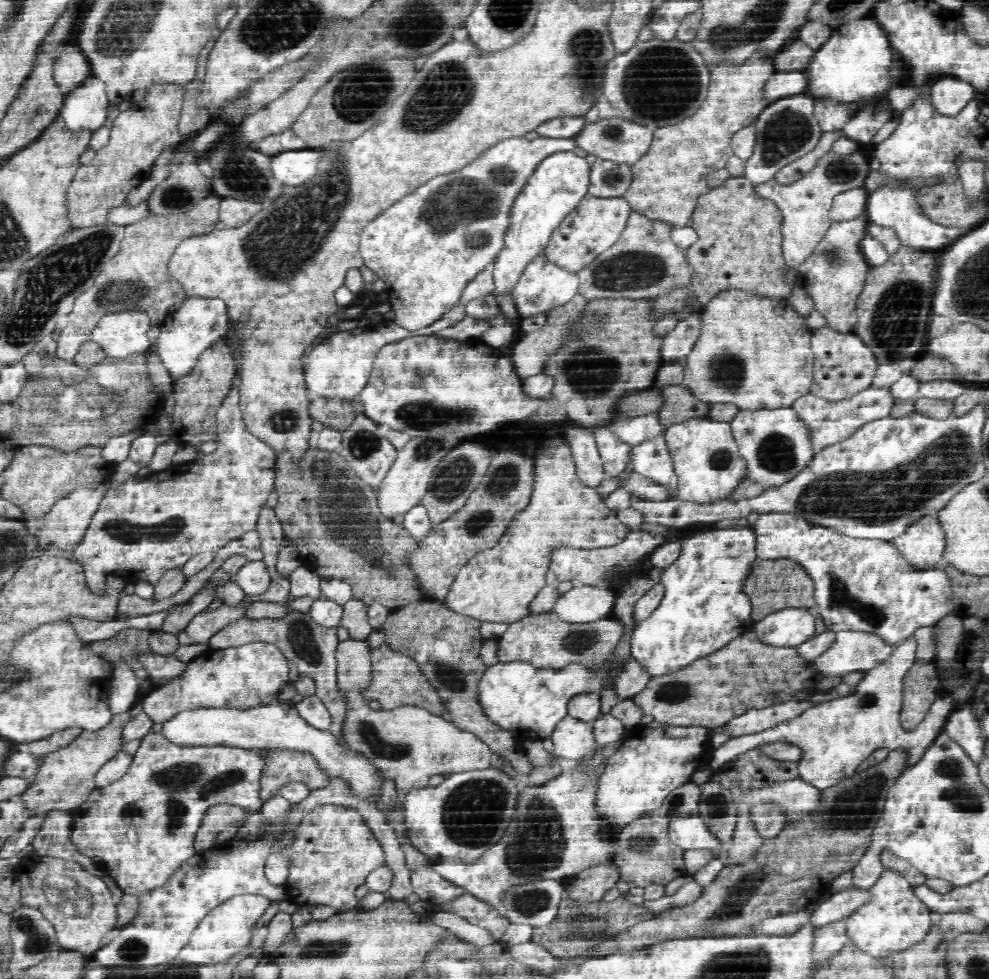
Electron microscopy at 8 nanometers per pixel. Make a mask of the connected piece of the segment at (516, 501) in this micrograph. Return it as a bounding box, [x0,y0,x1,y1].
[405,450,534,602]

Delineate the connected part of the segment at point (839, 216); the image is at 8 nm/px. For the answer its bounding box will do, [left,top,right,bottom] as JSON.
[829,186,869,222]

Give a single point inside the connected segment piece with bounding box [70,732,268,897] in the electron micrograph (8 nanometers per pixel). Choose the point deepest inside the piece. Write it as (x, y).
(140, 828)

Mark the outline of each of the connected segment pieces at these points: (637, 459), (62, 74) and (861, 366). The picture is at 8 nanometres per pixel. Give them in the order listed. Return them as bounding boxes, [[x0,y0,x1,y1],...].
[[631,437,678,492],[54,43,91,93],[810,326,879,401]]

